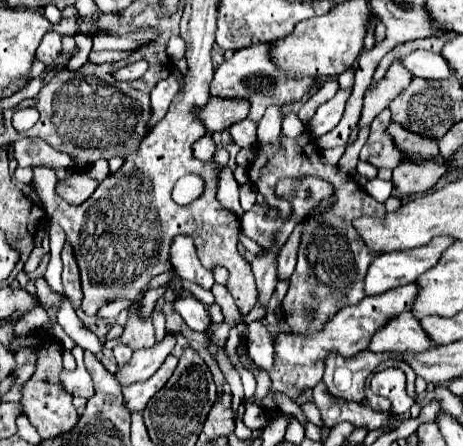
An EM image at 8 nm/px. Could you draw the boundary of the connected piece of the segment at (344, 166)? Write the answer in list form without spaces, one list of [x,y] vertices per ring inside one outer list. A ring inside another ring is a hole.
[[[366,126],[359,131],[357,139],[346,148],[344,154],[338,162],[338,168],[340,171],[354,176],[356,174],[356,166],[359,162],[359,153],[366,143],[366,140],[370,133],[370,126]]]

